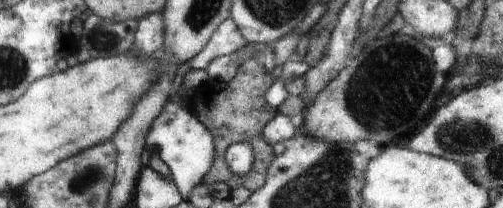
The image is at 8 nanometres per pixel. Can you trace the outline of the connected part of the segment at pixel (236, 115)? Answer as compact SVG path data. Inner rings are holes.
M248 57L240 63L232 79L224 81L209 78L206 83L202 83L202 86L194 89L192 95L188 95L188 109L212 134L216 150L215 157L220 159L220 167L211 167L204 175L202 183L208 183L208 185L226 183L226 175L228 175L230 187L244 185L248 191L255 192L264 185L274 153L272 146L262 139L262 129L277 113L277 109L270 107L264 99L264 94L274 81L271 72L268 72L264 64L258 63L254 57ZM235 143L249 143L253 147L252 169L244 175L236 175L226 167L225 151Z

